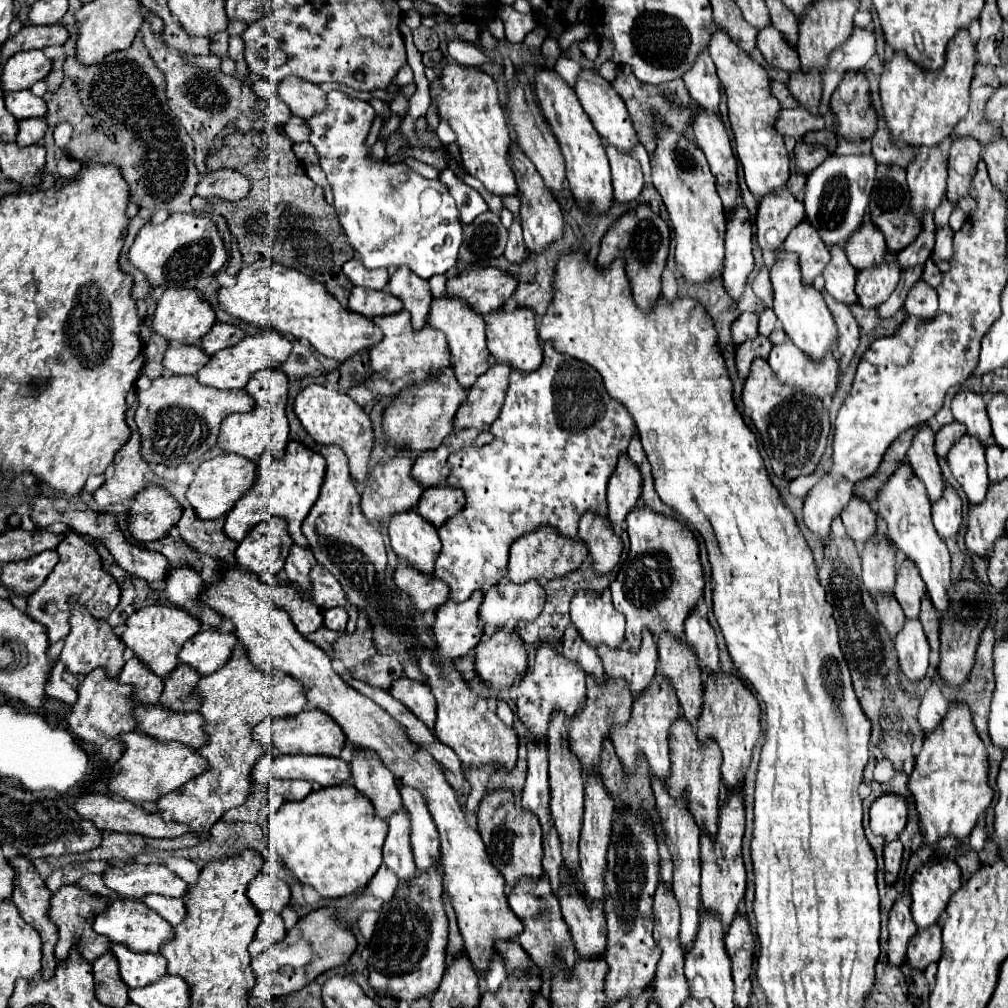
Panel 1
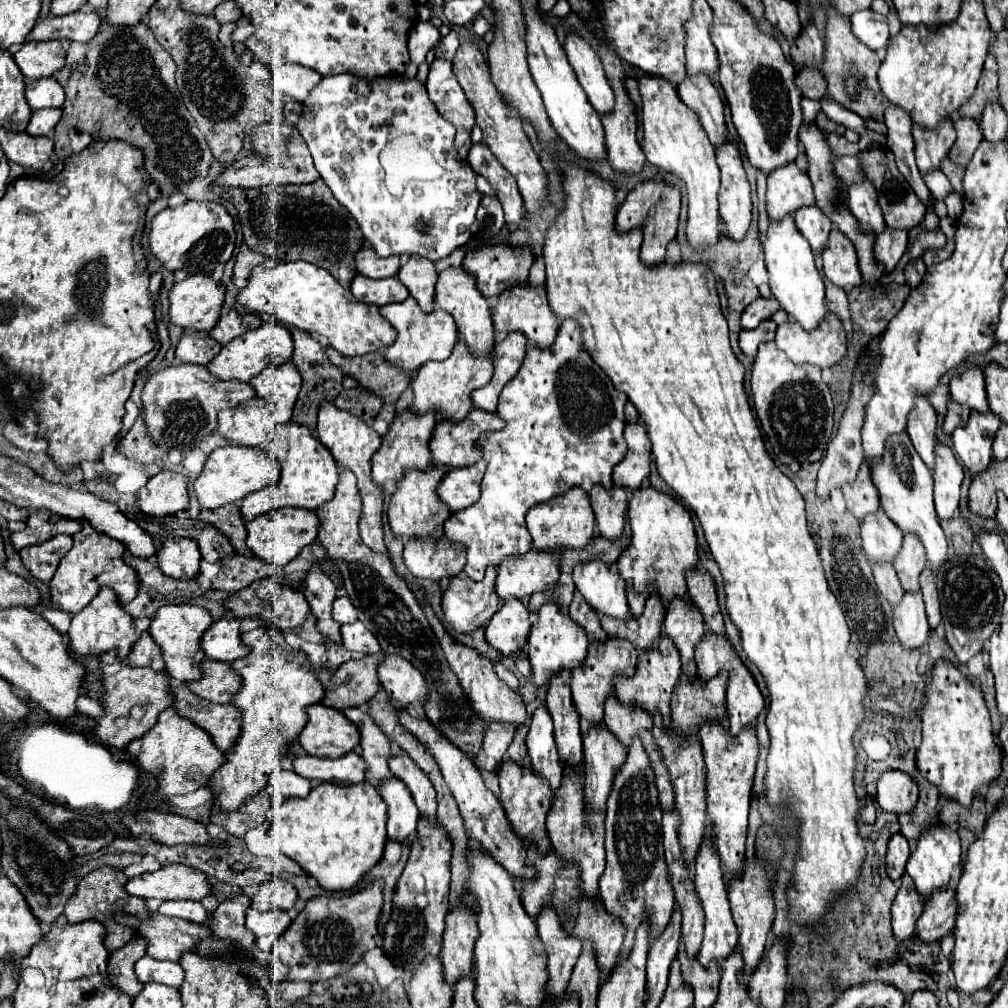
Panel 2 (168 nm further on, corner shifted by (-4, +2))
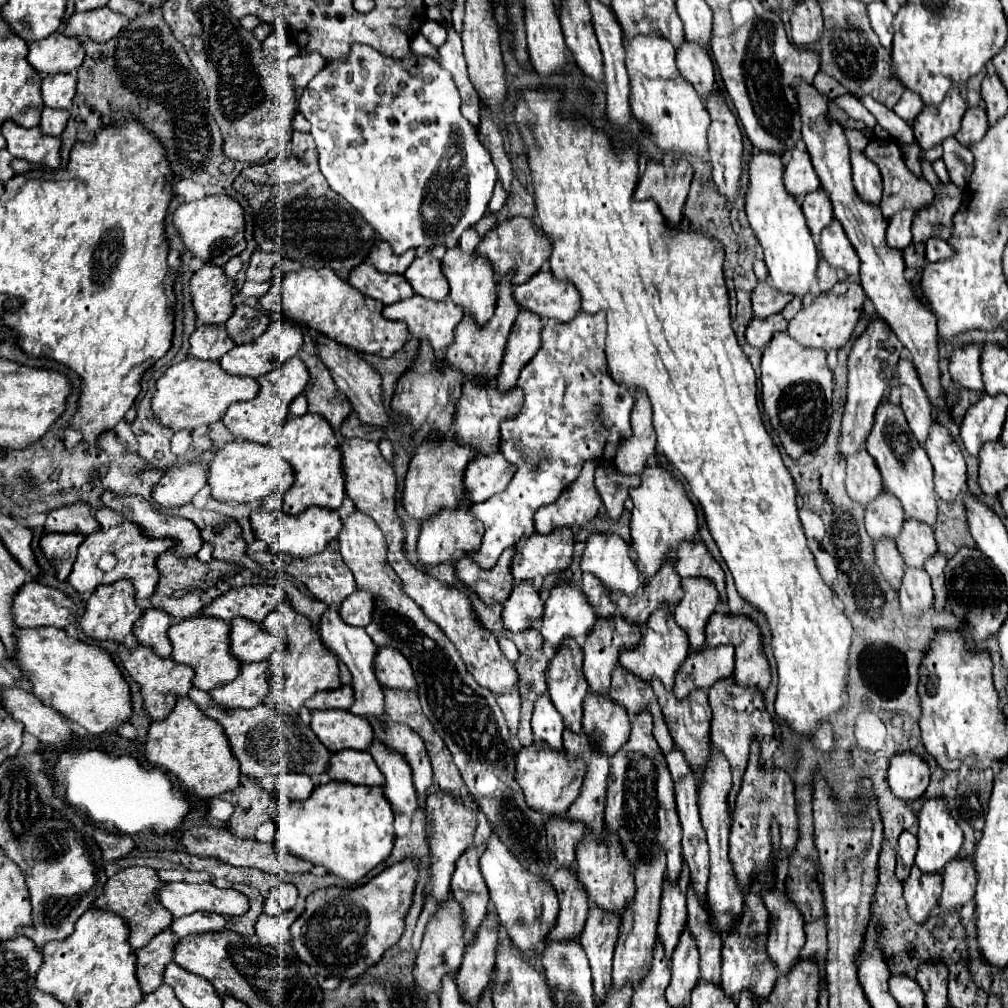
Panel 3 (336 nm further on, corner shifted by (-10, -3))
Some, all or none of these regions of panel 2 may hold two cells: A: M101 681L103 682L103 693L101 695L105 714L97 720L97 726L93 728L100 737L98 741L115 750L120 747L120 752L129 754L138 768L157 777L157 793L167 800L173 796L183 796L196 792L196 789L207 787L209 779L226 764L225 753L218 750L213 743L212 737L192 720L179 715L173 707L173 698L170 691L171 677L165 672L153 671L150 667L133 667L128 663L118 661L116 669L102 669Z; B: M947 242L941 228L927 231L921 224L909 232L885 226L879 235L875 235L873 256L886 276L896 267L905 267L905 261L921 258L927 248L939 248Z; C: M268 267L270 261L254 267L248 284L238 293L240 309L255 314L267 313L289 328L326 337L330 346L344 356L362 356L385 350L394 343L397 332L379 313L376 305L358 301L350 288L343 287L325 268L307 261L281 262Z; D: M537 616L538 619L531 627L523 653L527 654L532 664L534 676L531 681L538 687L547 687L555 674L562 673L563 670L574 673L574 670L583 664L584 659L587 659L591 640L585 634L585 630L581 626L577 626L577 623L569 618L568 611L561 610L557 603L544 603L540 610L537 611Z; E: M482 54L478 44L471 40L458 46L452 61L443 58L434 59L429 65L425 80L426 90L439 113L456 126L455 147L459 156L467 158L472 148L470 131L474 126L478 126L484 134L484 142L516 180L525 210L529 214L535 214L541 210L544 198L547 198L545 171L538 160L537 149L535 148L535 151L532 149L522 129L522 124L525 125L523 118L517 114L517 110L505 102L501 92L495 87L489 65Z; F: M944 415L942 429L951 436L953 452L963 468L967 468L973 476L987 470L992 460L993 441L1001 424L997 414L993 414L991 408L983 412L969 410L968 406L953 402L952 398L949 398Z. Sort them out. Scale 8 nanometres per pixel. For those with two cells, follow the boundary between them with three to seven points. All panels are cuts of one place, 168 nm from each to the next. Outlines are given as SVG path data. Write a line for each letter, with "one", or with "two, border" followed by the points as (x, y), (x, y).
A: two, border (172, 706), (168, 706), (150, 728), (134, 738), (124, 751)
B: two, border (908, 231), (906, 249), (901, 255), (898, 266)
C: one
D: one
E: two, border (452, 61), (453, 73), (467, 101), (471, 105), (476, 125)
F: two, border (970, 410), (965, 422), (958, 426), (951, 435)

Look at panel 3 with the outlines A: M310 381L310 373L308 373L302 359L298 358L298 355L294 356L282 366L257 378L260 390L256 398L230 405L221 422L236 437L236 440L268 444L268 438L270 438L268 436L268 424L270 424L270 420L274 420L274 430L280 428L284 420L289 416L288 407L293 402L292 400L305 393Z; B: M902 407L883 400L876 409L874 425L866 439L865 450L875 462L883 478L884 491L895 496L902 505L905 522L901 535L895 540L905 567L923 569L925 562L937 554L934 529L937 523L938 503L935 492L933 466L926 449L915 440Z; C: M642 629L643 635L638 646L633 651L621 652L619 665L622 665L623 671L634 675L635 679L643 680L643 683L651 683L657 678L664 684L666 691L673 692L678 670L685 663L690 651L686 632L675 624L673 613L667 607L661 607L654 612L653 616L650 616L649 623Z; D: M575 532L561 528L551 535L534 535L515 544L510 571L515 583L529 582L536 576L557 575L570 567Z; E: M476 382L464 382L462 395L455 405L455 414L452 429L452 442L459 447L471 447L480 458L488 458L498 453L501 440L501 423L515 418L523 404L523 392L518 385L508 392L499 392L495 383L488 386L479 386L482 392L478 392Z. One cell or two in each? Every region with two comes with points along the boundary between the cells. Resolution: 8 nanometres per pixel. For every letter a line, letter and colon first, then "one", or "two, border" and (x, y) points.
A: one
B: two, border (905, 519), (917, 519), (920, 522), (926, 523), (933, 530)
C: one
D: one
E: one

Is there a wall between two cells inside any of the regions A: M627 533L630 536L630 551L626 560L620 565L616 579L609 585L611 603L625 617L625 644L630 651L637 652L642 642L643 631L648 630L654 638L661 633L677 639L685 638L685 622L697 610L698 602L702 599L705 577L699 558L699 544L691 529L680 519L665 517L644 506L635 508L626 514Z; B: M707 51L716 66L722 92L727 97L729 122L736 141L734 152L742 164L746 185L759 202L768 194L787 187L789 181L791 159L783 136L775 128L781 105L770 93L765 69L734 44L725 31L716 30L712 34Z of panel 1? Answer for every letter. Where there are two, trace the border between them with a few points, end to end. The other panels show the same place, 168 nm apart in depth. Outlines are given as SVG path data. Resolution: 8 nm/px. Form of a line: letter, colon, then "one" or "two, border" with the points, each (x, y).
A: one
B: one

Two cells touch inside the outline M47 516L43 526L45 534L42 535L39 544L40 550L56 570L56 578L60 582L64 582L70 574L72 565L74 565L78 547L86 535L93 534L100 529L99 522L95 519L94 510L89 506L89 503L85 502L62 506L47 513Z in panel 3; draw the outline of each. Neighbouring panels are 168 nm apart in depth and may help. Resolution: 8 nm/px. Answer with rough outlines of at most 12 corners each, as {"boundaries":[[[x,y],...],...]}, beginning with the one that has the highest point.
{"boundaries":[[[89,503],[47,513],[45,534],[86,537],[100,529]],[[44,534],[41,553],[64,582],[84,537]]]}

